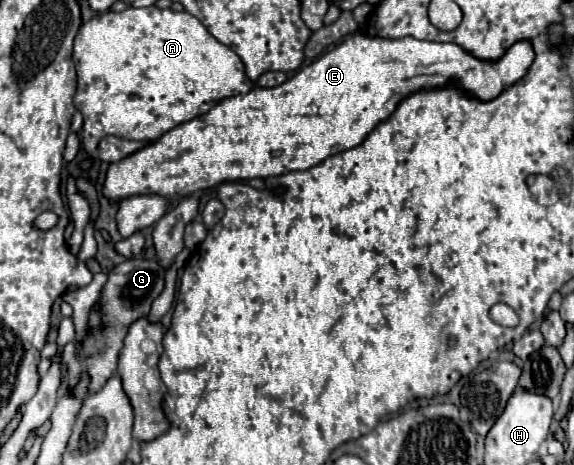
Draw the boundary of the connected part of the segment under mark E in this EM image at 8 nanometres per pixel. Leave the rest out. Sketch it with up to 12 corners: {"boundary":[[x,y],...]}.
{"boundary":[[357,31],[113,163],[103,193],[171,199],[309,169],[417,91],[491,101],[515,41]]}

